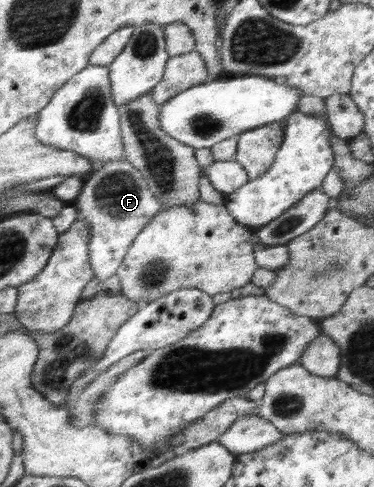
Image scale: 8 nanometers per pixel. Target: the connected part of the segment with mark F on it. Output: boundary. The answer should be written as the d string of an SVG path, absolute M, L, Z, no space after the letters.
M125 159L113 160L88 174L83 182L82 194L74 204L79 208L80 219L84 219L91 230L89 257L99 281L116 275L133 240L162 210L160 200L153 190L146 187L140 171Z

